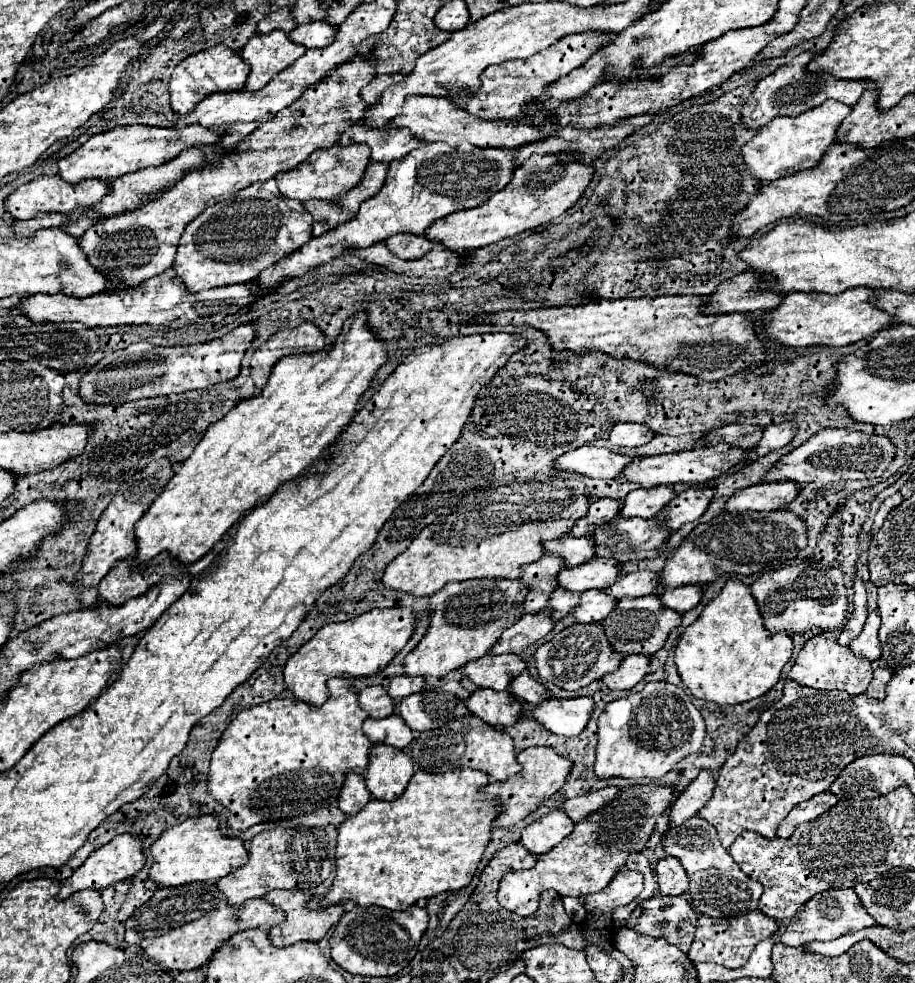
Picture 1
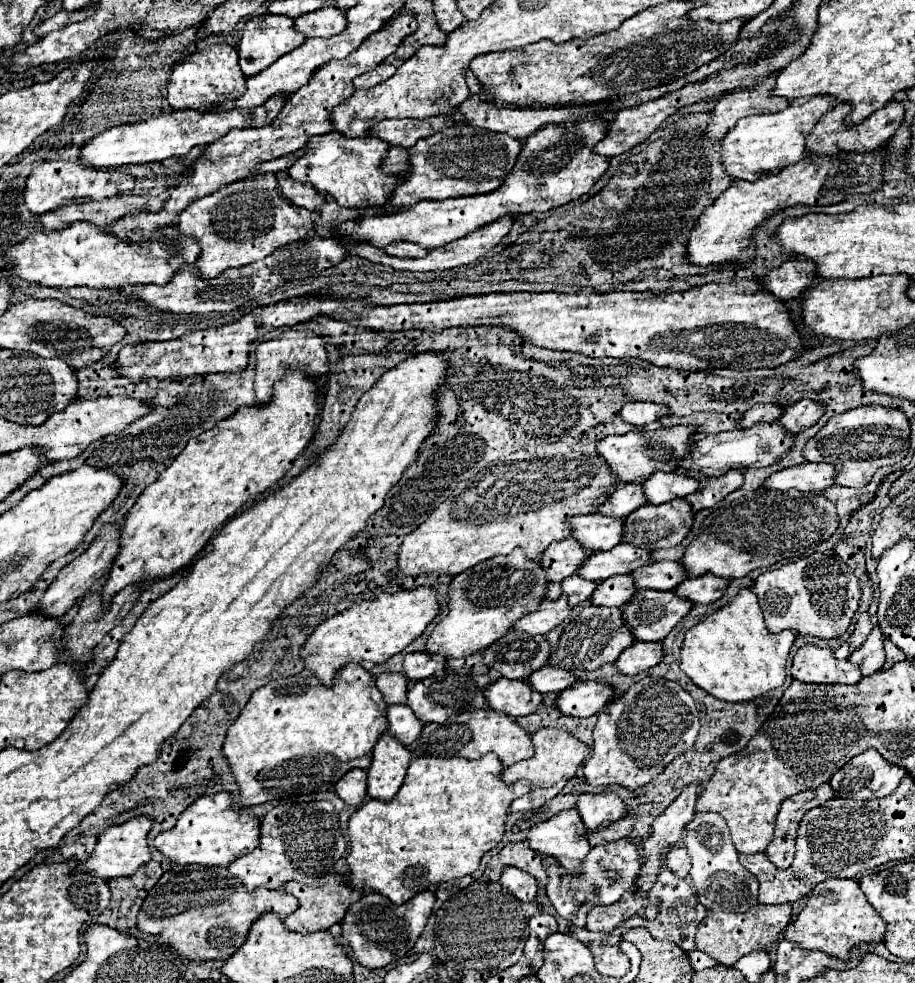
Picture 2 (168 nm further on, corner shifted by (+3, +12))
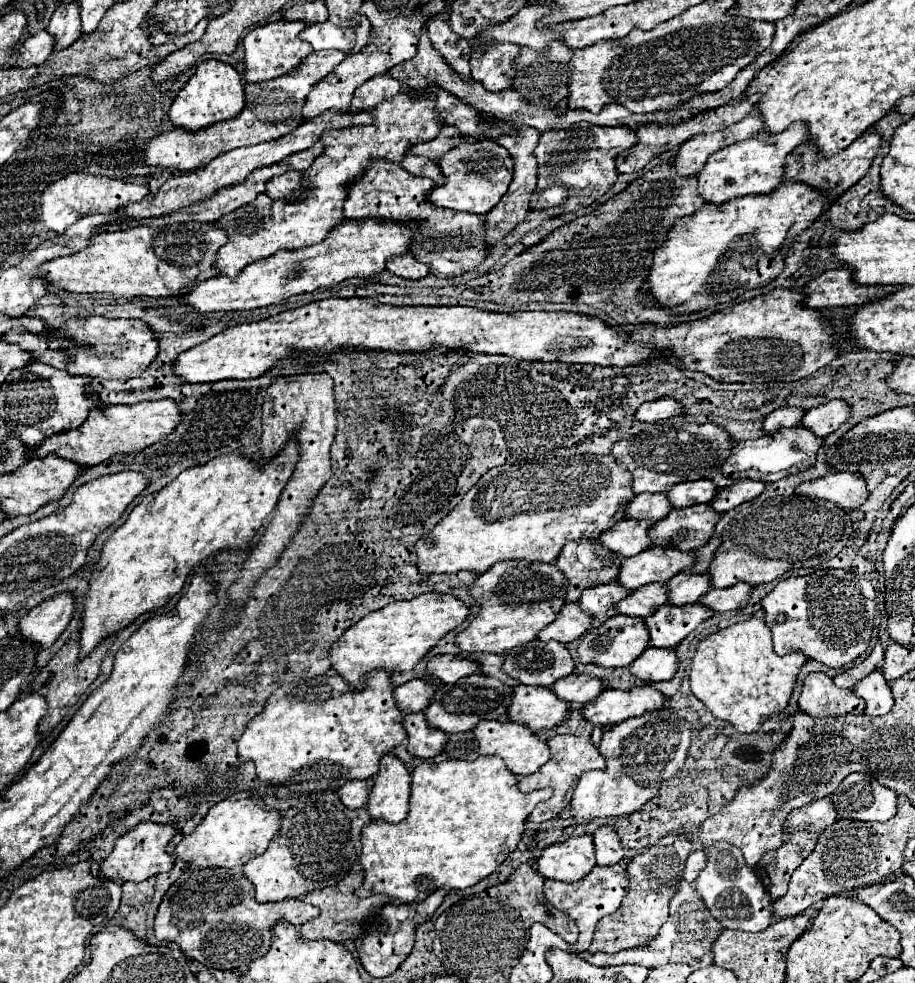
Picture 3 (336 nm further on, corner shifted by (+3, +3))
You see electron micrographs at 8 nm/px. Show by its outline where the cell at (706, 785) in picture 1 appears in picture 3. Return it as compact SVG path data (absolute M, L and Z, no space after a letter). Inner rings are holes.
M674 831L662 837L644 853L636 855L626 867L628 893L622 899L620 907L612 915L602 917L602 921L596 925L594 941L588 947L588 953L618 953L624 949L642 947L654 937L658 937L660 927L668 921L668 905L678 891L678 881L682 881L682 869L692 849L694 845L690 841L680 839L680 831Z

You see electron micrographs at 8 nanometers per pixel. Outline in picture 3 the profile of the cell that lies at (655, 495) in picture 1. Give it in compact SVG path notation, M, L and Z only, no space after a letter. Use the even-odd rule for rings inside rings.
M700 479L678 483L666 495L674 507L690 507L696 503L710 503L716 493L718 487L710 479Z

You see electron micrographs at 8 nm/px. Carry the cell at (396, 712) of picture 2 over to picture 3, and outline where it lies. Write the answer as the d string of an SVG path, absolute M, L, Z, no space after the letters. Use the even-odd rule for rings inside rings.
M410 713L404 719L404 727L408 731L408 751L414 757L436 757L444 751L448 735L440 729L432 729L426 721L424 713Z

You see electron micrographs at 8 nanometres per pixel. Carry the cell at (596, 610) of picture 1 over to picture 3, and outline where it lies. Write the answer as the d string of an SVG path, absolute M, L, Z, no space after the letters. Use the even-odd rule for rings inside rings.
M644 585L620 603L616 603L616 609L624 615L634 617L648 617L658 607L668 603L668 589L664 585Z

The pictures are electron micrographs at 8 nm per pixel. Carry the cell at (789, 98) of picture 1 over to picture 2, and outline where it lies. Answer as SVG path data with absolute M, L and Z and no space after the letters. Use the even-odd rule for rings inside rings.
M776 74L770 76L770 80L764 80L758 84L758 88L738 88L738 92L728 92L712 110L712 120L708 124L706 134L712 140L724 138L734 124L752 114L768 114L768 112L782 112L792 102L784 100L780 96L774 96Z

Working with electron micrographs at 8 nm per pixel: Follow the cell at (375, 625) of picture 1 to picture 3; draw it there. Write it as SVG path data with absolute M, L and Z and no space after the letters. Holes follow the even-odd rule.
M426 593L410 601L390 603L374 613L368 613L362 621L350 627L340 641L334 643L330 651L332 669L342 675L354 691L362 689L364 675L374 669L412 671L414 665L432 647L436 647L446 633L454 631L468 615L468 605L446 593Z

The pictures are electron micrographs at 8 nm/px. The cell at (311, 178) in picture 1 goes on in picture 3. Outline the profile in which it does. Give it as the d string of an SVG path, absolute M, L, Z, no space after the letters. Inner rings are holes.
M372 161L366 169L366 173L354 181L354 185L348 187L348 199L344 201L344 215L348 219L382 219L382 221L394 221L394 223L406 223L406 221L416 221L418 223L418 233L414 233L414 241L410 245L410 253L424 265L430 267L430 271L474 271L488 255L490 255L490 245L486 243L486 219L474 213L462 213L462 211L450 211L450 209L440 209L430 205L426 201L426 193L434 183L426 177L414 177L408 171L404 171L400 165L390 163L390 161Z

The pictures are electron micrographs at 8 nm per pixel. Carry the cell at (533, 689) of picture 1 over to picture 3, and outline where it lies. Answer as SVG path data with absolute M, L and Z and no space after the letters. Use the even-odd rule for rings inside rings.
M570 675L570 677L564 677L562 681L554 683L552 691L568 701L568 703L588 703L592 701L594 697L598 697L604 689L606 689L606 681L602 679L596 679L596 677L590 677L590 675Z

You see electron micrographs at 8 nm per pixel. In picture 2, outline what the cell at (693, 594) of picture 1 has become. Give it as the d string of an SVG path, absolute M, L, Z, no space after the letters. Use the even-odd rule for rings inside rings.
M702 574L698 578L686 578L682 584L678 584L678 588L674 588L674 594L692 602L708 604L722 596L722 590L728 586L728 582L730 580L726 578Z

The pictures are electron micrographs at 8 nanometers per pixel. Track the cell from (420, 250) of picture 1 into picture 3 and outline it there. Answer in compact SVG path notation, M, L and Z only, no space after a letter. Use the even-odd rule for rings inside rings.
M412 253L394 255L386 261L386 269L404 279L422 279L428 275L428 265L418 263Z

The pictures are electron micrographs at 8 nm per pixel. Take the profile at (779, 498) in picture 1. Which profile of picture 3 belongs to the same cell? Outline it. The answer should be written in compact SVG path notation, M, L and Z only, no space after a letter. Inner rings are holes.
M828 473L826 477L820 477L816 481L802 483L796 493L812 499L818 497L832 501L846 511L858 509L868 499L866 479L858 473Z

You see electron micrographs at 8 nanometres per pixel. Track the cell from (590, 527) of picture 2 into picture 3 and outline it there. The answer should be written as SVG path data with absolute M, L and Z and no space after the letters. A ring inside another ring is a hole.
M622 519L612 529L604 531L602 537L598 537L598 541L622 557L632 557L638 555L642 549L650 547L648 529L650 521Z

